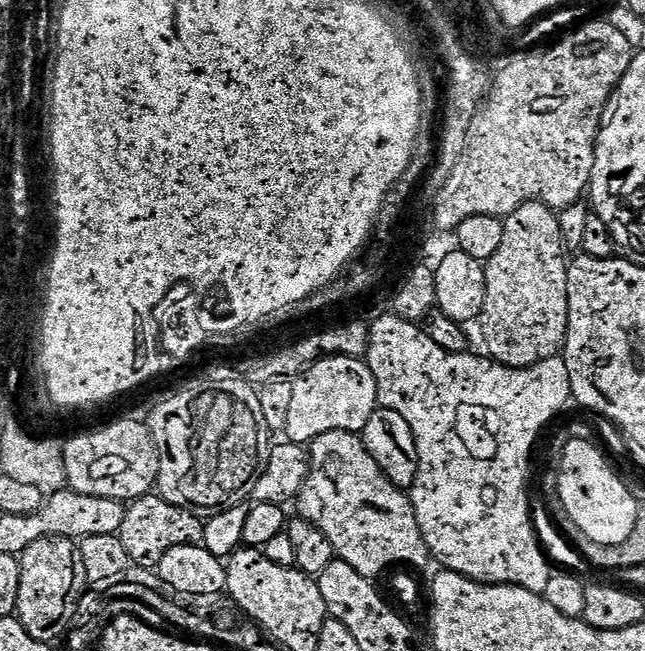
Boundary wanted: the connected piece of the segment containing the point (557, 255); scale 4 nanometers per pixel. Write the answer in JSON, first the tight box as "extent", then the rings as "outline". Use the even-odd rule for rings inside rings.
{"extent":[478,200,568,368],"outline":[[[532,200],[504,220],[502,246],[484,264],[486,294],[478,324],[484,327],[487,355],[511,368],[529,368],[551,356],[561,355],[568,333],[568,266],[560,217],[547,204]]]}

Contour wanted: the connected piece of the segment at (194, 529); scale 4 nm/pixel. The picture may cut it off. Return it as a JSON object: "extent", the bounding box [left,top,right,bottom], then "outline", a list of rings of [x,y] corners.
{"extent":[118,494,205,569],"outline":[[[149,494],[127,505],[118,535],[122,546],[126,546],[126,554],[130,554],[137,569],[155,569],[162,558],[166,558],[167,552],[174,550],[174,546],[203,545],[205,521],[199,519],[201,517],[189,508],[174,506],[159,494]]]}

